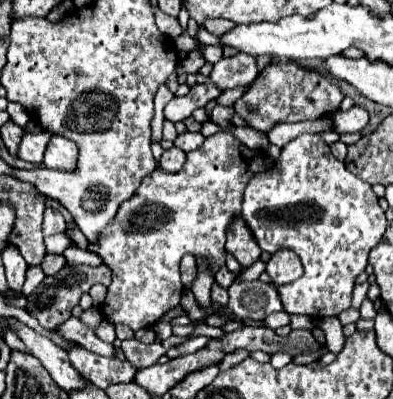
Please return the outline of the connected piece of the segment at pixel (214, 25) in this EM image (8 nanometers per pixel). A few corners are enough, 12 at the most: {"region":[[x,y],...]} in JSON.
{"region":[[212,19],[204,21],[210,33],[220,35],[226,29],[234,27],[228,19]]}

